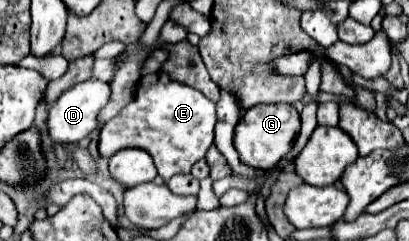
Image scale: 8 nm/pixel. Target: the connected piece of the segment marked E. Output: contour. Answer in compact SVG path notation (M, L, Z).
M165 72L143 76L129 106L101 128L99 150L119 150L137 146L153 156L159 176L167 182L175 174L189 174L191 166L205 156L213 144L215 104L199 90L173 82Z

